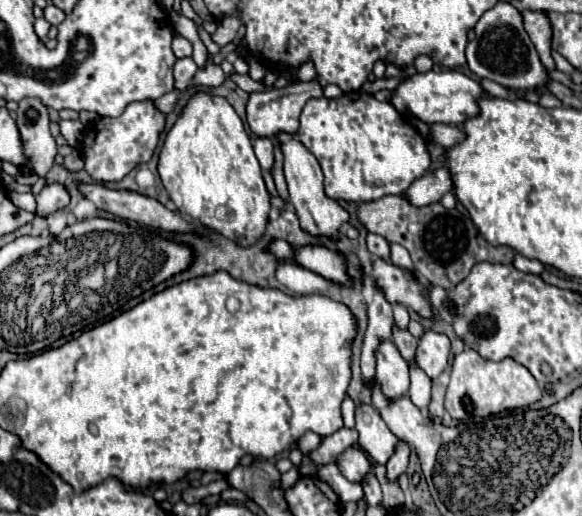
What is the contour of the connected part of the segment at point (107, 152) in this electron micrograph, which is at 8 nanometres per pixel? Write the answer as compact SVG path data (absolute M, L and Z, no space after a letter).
M153 101L131 103L119 117L113 119L101 117L99 121L91 123L85 131L85 139L81 145L87 173L97 183L123 179L137 163L151 159L159 141L159 133L163 131L163 125L165 125L165 115L155 109Z

